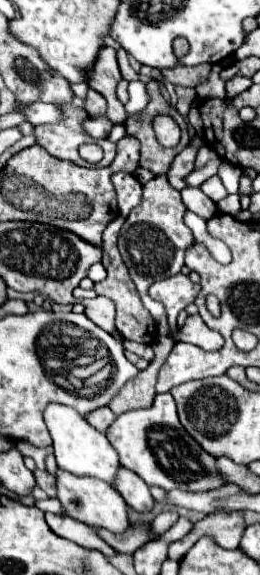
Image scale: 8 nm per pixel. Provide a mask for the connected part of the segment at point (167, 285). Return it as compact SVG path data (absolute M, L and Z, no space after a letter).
M175 274L167 280L155 282L149 288L149 296L165 306L167 322L169 322L169 336L177 338L177 316L181 310L185 310L189 304L195 302L197 294L201 292L201 284L193 284L189 276Z

